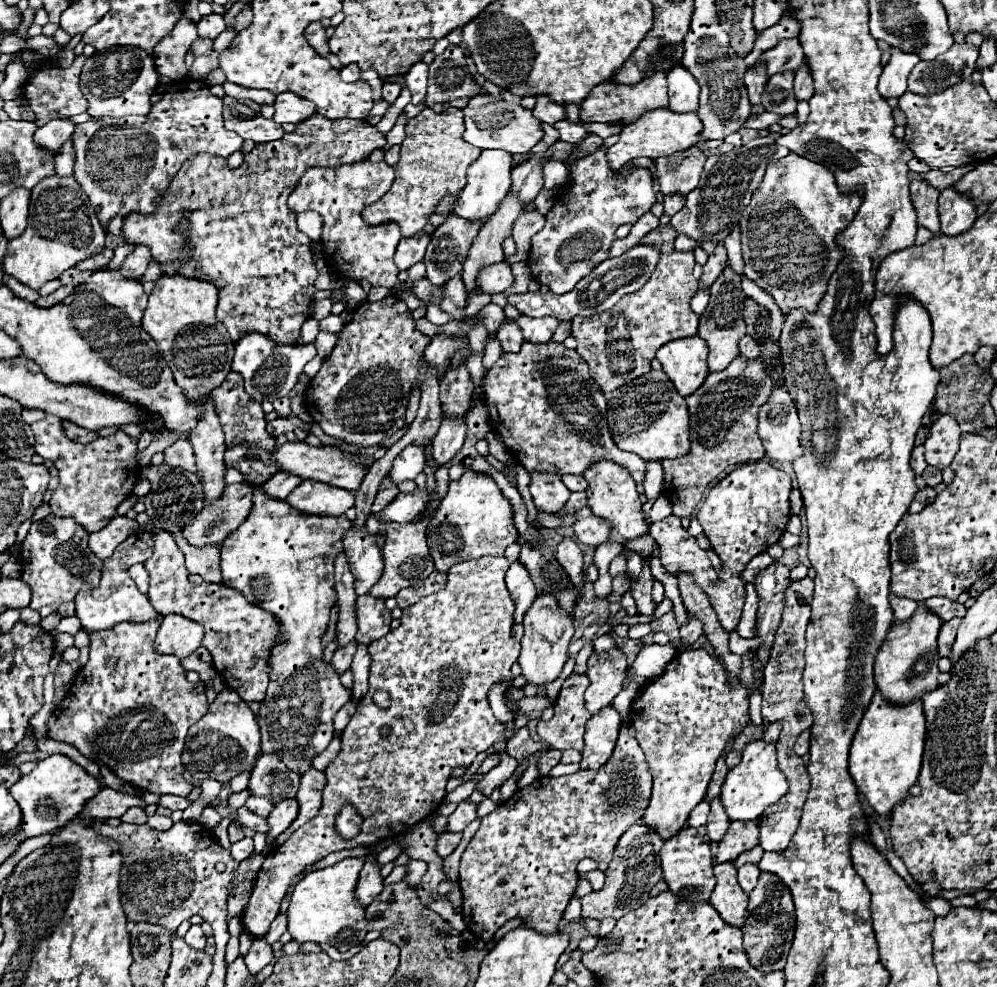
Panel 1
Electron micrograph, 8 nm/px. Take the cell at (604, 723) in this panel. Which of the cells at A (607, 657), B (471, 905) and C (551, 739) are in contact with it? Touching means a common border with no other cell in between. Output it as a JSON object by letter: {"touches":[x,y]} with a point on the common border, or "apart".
{"A":{"touches":[600,708]},"B":{"touches":[609,757]},"C":{"touches":[584,732]}}

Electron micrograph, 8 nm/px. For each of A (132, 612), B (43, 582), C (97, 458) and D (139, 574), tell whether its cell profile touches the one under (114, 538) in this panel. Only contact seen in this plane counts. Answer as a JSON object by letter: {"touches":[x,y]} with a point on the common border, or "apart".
{"A":{"touches":[121,542]},"B":{"touches":[91,549]},"C":{"touches":[103,527]},"D":"apart"}

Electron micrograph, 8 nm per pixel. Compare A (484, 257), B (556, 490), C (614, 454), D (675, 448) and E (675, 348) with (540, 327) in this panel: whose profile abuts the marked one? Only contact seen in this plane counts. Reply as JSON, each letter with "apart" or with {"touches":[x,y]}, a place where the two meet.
{"A":"apart","B":"apart","C":{"touches":[537,342]},"D":"apart","E":"apart"}

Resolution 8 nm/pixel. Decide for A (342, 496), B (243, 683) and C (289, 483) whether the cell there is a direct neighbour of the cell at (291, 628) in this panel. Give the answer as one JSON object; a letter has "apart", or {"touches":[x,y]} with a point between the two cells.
{"A":{"touches":[311,514]},"B":{"touches":[275,637]},"C":{"touches":[269,495]}}

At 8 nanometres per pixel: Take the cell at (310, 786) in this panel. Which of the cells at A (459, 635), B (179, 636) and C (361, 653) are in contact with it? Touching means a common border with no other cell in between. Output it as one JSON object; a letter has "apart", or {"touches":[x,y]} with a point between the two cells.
{"A":{"touches":[315,815]},"B":"apart","C":"apart"}

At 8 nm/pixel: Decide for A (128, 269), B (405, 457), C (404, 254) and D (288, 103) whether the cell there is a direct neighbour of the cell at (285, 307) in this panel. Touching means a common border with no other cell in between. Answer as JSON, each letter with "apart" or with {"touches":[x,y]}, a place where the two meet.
{"A":{"touches":[148,247]},"B":"apart","C":"apart","D":{"touches":[305,119]}}

